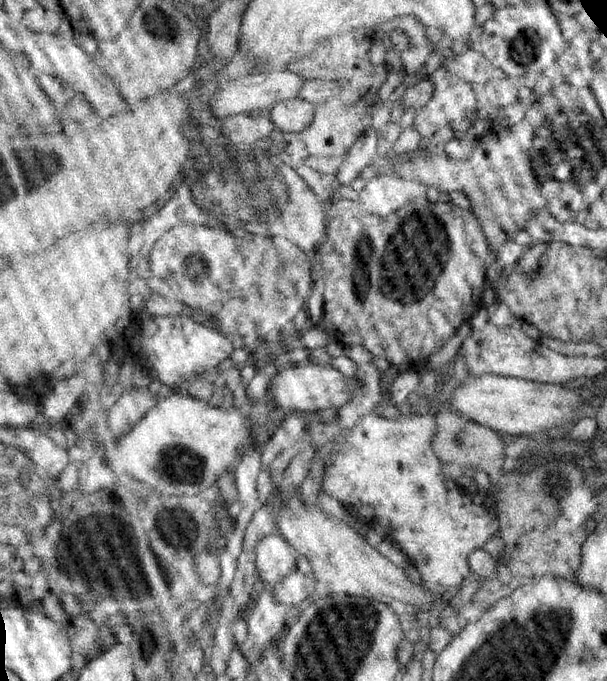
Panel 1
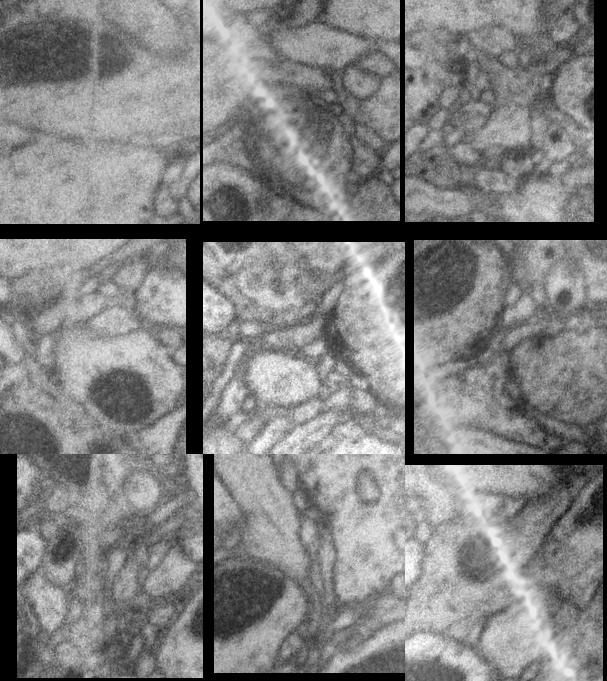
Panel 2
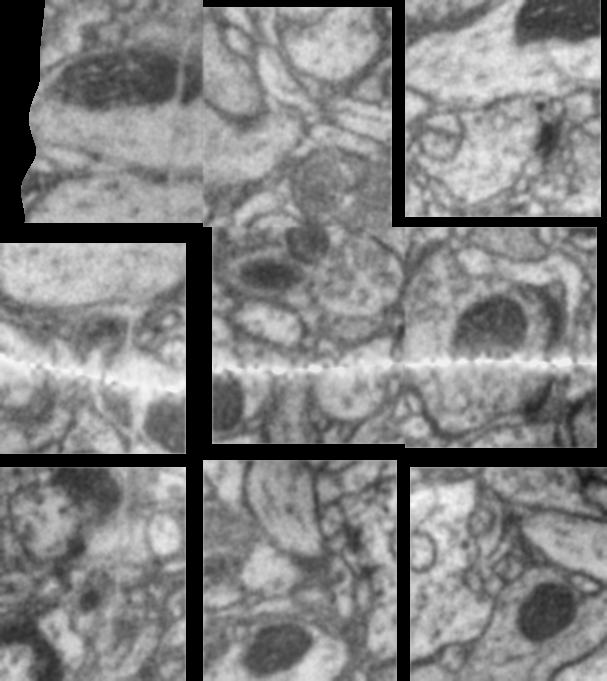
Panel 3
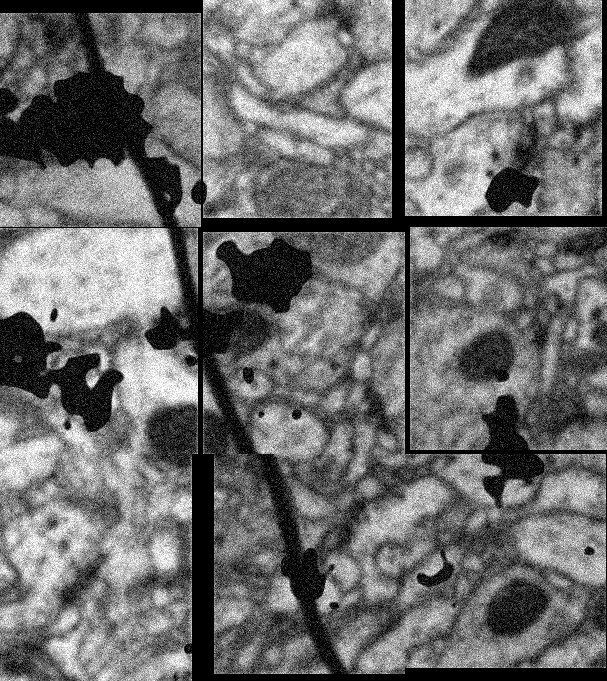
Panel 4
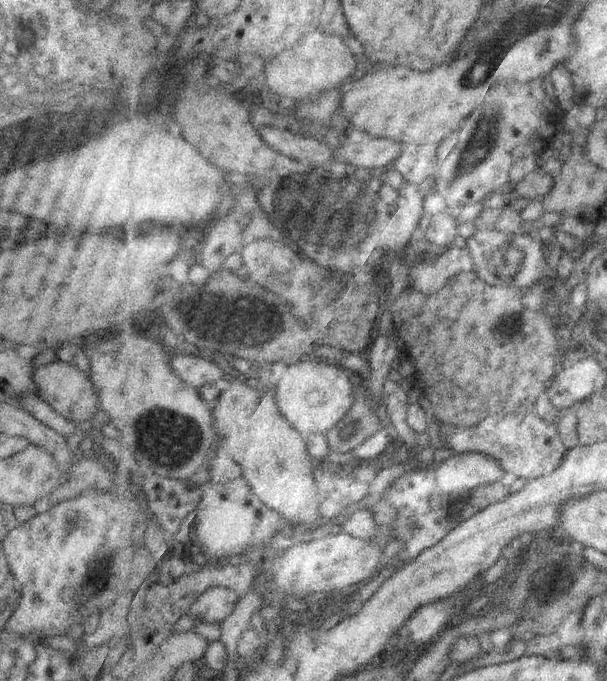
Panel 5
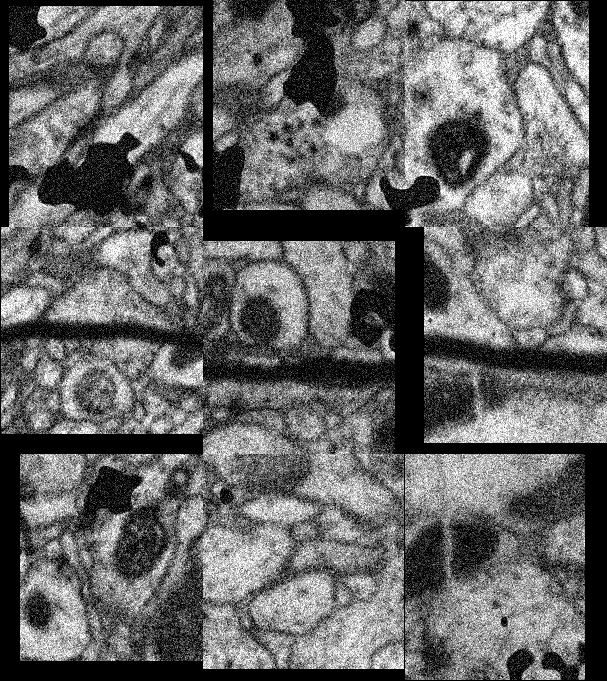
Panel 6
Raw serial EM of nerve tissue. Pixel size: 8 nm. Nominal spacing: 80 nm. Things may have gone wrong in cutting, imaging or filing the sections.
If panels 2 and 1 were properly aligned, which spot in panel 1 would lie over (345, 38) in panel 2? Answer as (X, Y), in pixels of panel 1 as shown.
(261, 80)

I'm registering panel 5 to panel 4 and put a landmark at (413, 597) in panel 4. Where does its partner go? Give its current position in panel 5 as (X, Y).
(450, 573)

